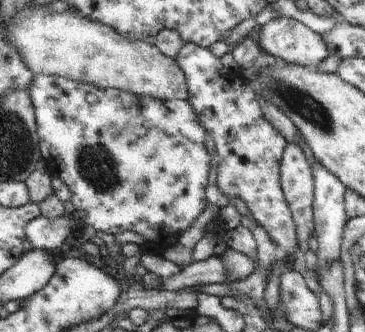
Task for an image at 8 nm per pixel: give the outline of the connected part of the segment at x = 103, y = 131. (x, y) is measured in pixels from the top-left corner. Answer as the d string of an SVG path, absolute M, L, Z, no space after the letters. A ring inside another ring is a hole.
M36 76L34 78L34 86L30 88L32 92L32 100L36 106L36 118L38 118L38 136L40 136L40 148L42 148L42 156L46 160L46 164L50 166L52 174L56 174L70 190L70 200L68 200L68 208L70 214L76 214L76 220L80 222L80 226L90 226L98 232L116 236L122 230L140 234L142 240L146 242L146 246L152 246L154 250L164 250L170 246L176 246L176 240L184 234L184 230L188 230L192 226L192 222L206 210L208 200L204 196L204 188L208 186L208 170L210 170L210 154L204 148L204 128L196 116L196 112L192 110L192 106L188 104L188 100L156 100L150 96L136 96L130 92L122 92L122 90L100 90L98 86L90 86L84 82L74 82L74 80L66 80L62 76ZM86 94L94 94L98 98L96 104L88 104L84 100Z

